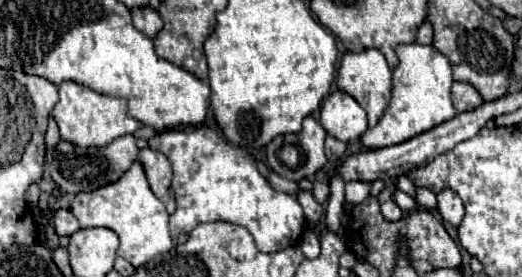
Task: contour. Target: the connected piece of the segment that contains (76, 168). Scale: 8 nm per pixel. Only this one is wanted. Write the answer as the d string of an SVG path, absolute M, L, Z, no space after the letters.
M133 135L119 137L105 147L89 147L89 149L81 149L73 143L59 141L57 147L47 149L47 163L49 163L51 177L59 185L59 189L75 195L75 193L99 189L103 185L109 185L111 181L117 181L131 167L131 161L135 161L137 155L139 155L139 149L135 145Z

